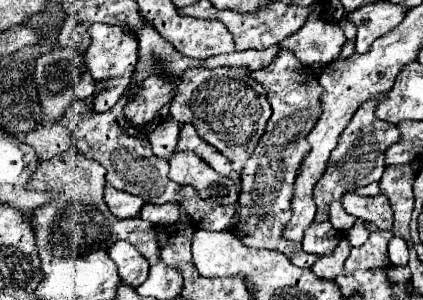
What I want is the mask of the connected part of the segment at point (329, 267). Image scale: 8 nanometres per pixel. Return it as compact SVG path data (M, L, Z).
M342 238L340 244L338 244L338 248L336 248L336 252L334 252L332 256L322 256L322 258L318 258L318 260L312 264L312 272L314 272L320 280L334 280L334 278L342 272L344 262L346 262L346 258L350 256L350 250L352 250L350 242L348 242L346 238Z

